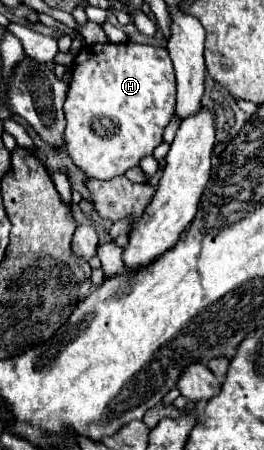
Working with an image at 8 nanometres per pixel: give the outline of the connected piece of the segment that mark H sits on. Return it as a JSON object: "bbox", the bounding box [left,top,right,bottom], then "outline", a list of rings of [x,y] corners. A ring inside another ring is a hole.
{"bbox":[64,42,176,180],"outline":[[[104,42],[84,46],[74,58],[72,78],[64,102],[66,112],[66,152],[72,162],[88,176],[98,180],[110,180],[136,166],[144,156],[162,142],[164,128],[174,116],[176,102],[176,78],[168,52],[164,48],[134,44],[134,42]]]}

